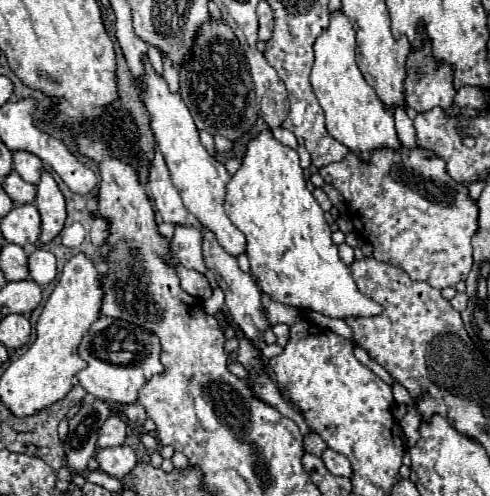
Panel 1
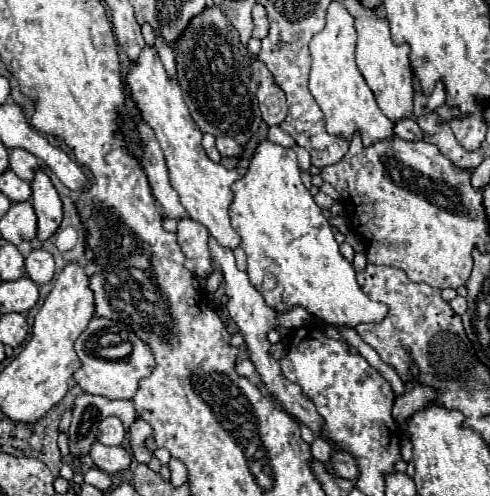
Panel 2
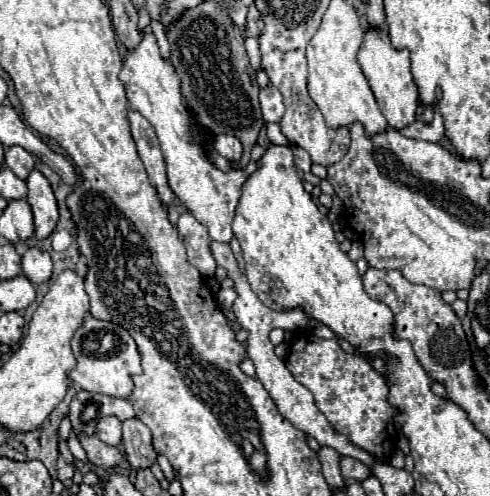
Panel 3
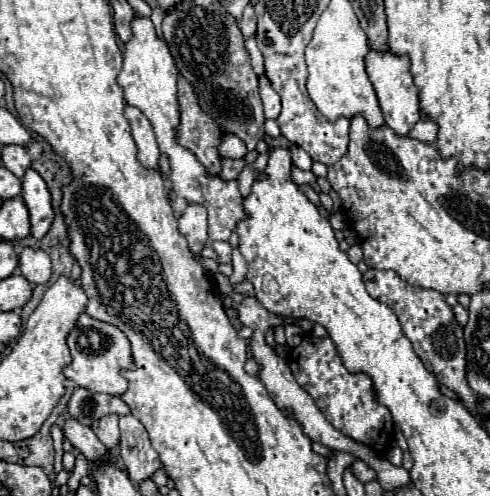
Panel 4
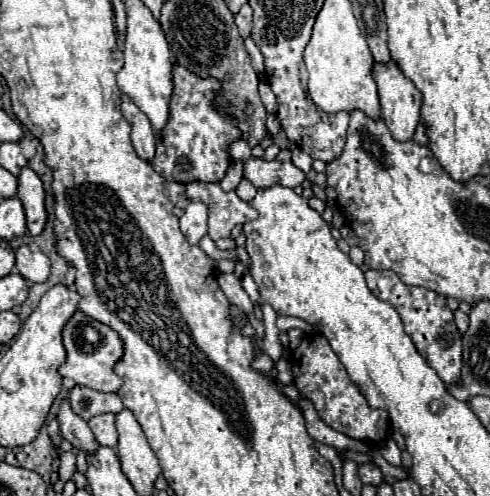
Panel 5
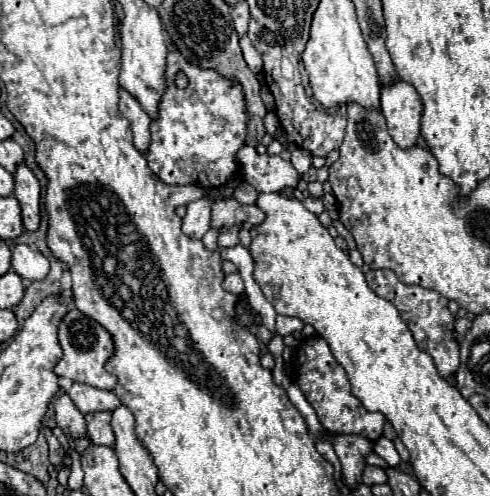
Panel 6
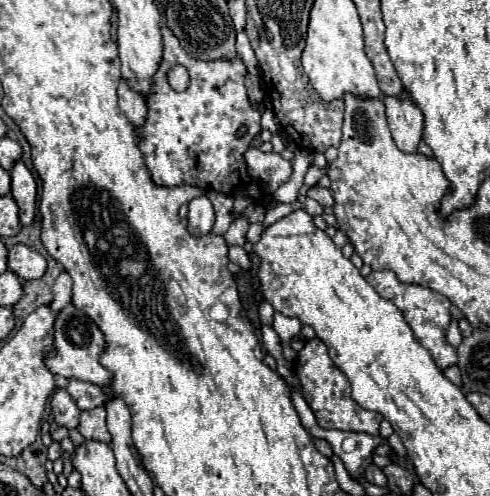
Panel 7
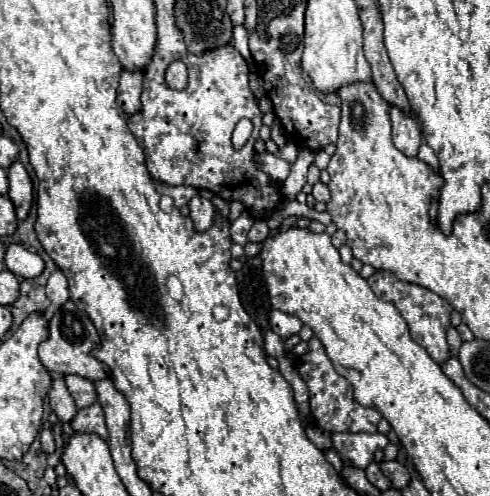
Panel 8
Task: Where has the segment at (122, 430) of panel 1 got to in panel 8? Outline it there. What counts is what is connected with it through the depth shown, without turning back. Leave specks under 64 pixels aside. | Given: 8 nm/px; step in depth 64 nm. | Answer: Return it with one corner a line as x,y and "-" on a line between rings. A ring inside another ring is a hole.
98,402
78,410
74,420
70,422
70,426
76,432
94,432
94,434
98,434
104,440
108,438
108,430
106,430
106,422
104,422
104,412
102,412

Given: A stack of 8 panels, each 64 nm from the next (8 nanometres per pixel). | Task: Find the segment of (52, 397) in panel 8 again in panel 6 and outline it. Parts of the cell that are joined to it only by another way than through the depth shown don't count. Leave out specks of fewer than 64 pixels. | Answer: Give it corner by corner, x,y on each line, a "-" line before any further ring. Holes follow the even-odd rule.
60,394
54,400
54,412
56,412
56,424
64,430
64,434
72,438
84,436
84,414
74,406
68,394

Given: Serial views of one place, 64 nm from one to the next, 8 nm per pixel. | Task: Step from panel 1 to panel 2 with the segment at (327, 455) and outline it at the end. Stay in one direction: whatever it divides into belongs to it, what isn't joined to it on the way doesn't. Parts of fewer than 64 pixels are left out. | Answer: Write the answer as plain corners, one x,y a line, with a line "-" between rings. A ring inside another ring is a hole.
336,450
336,452
332,454
332,466
334,466
334,470
336,470
336,474
338,474
340,478
358,480
358,476
360,476
360,470
358,470
356,460
354,460
350,454
346,454
346,452

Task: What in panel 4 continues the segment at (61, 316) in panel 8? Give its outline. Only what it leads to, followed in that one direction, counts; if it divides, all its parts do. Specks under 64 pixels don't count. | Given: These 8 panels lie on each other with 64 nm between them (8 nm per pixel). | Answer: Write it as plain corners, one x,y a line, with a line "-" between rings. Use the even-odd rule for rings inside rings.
86,314
78,318
78,324
68,334
68,348
72,354
72,364
64,368
64,376
74,380
78,386
88,388
92,392
104,392
122,396
128,388
128,382
120,376
122,368
132,368
132,354
128,338
112,324
94,320

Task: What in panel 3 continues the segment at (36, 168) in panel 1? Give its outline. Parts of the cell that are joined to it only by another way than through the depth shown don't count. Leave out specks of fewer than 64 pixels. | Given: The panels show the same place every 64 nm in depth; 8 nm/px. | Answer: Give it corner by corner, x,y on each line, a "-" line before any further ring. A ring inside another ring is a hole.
10,146
6,148
6,154
4,154
4,162
6,166
22,180
26,180
28,172
34,168
34,156
30,152
26,152
24,148
20,146

